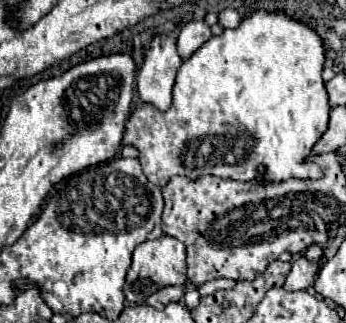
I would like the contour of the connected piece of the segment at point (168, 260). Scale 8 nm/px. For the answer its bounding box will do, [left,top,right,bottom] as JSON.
[124,236,186,304]

